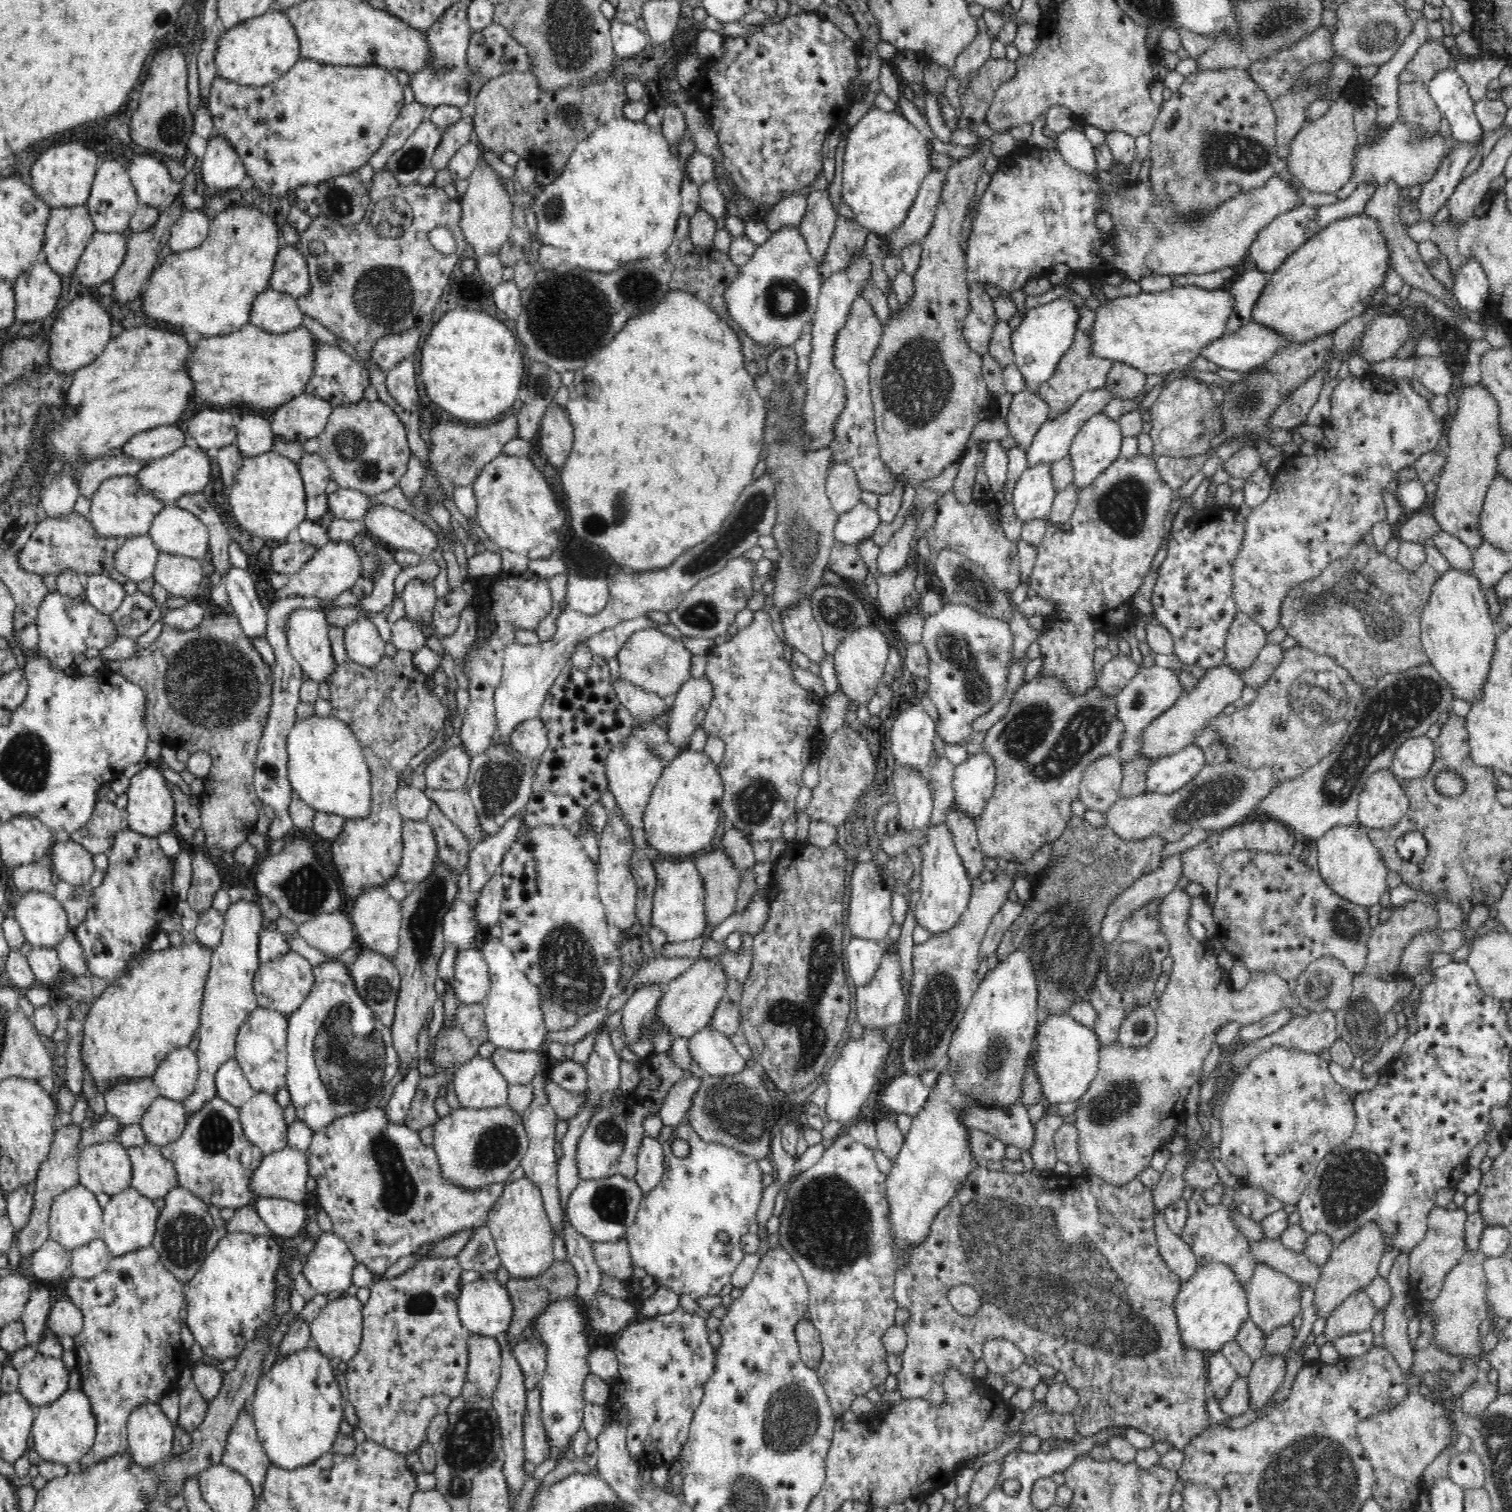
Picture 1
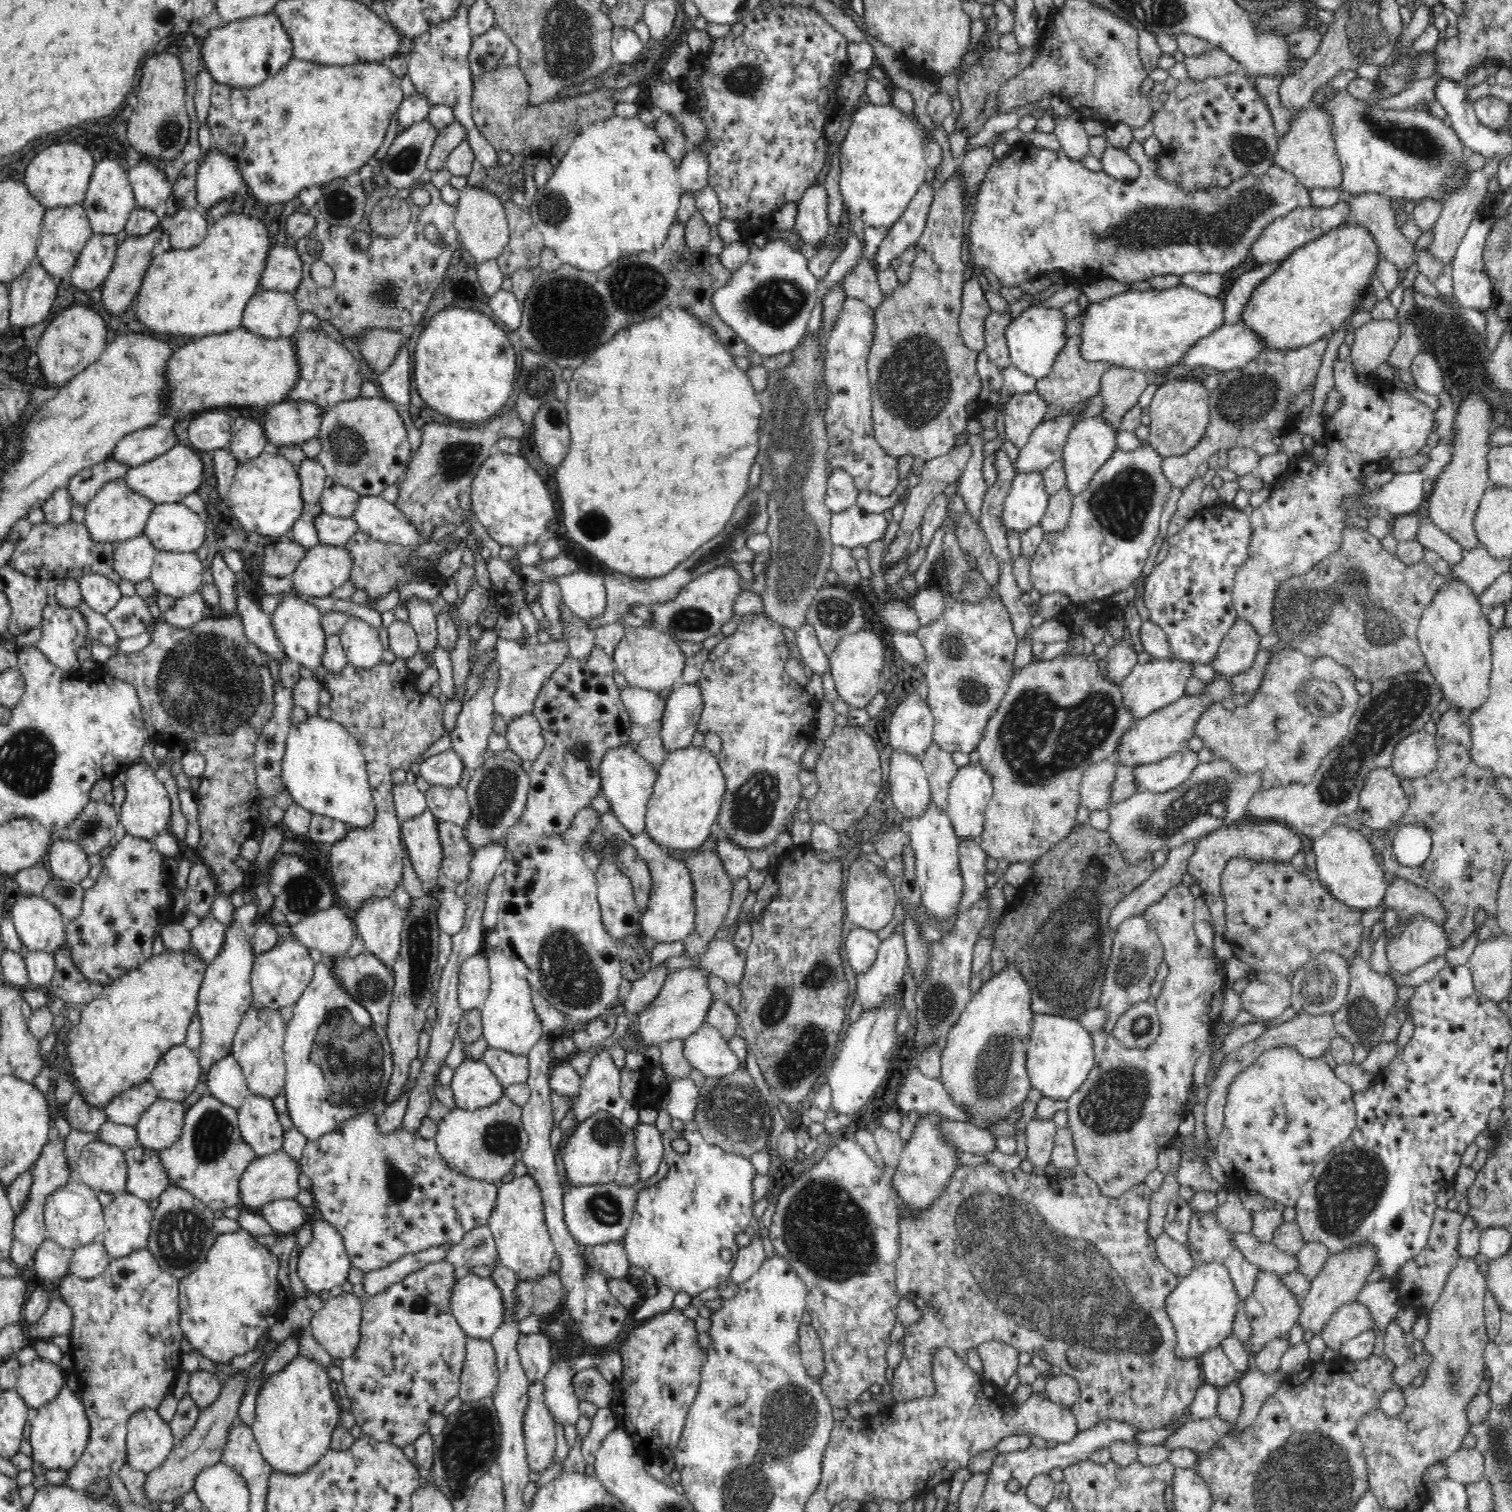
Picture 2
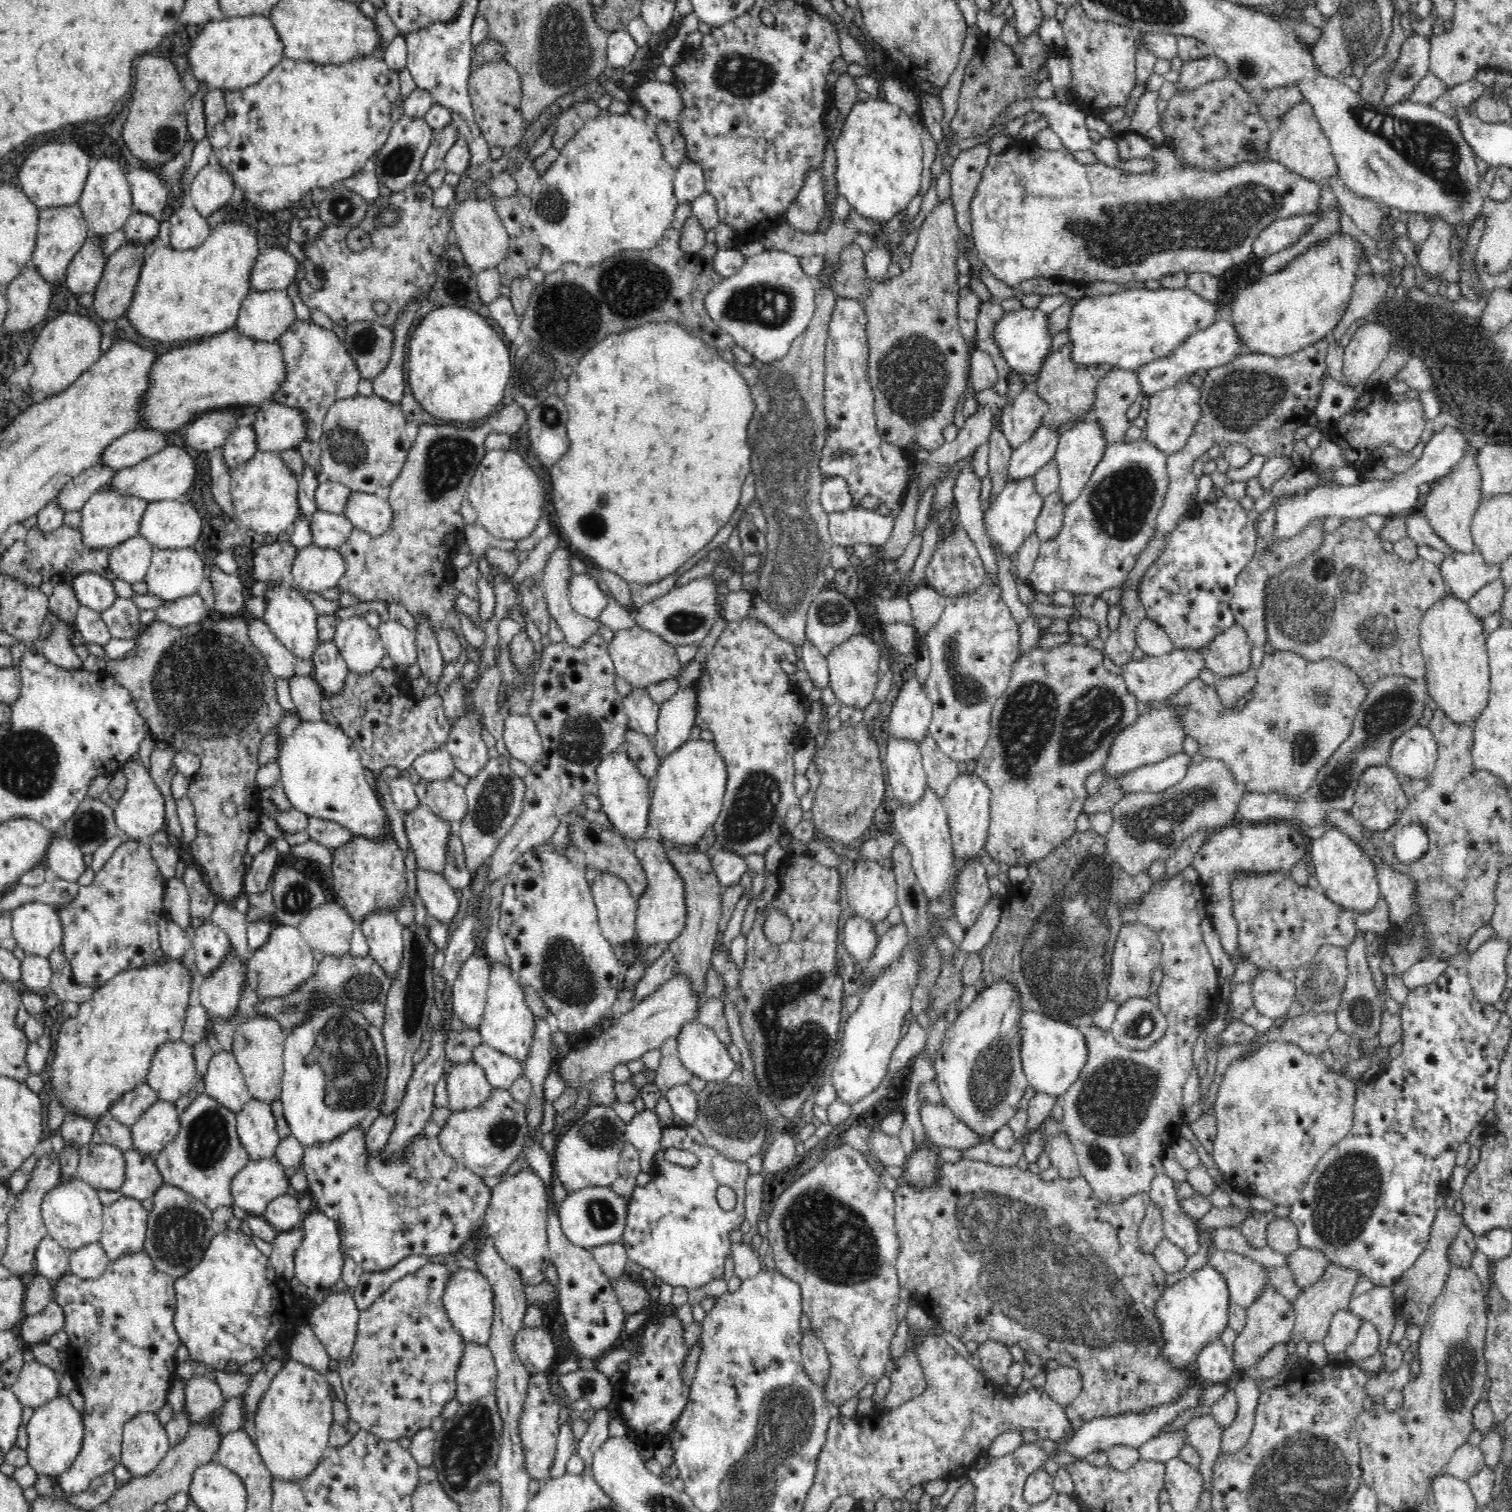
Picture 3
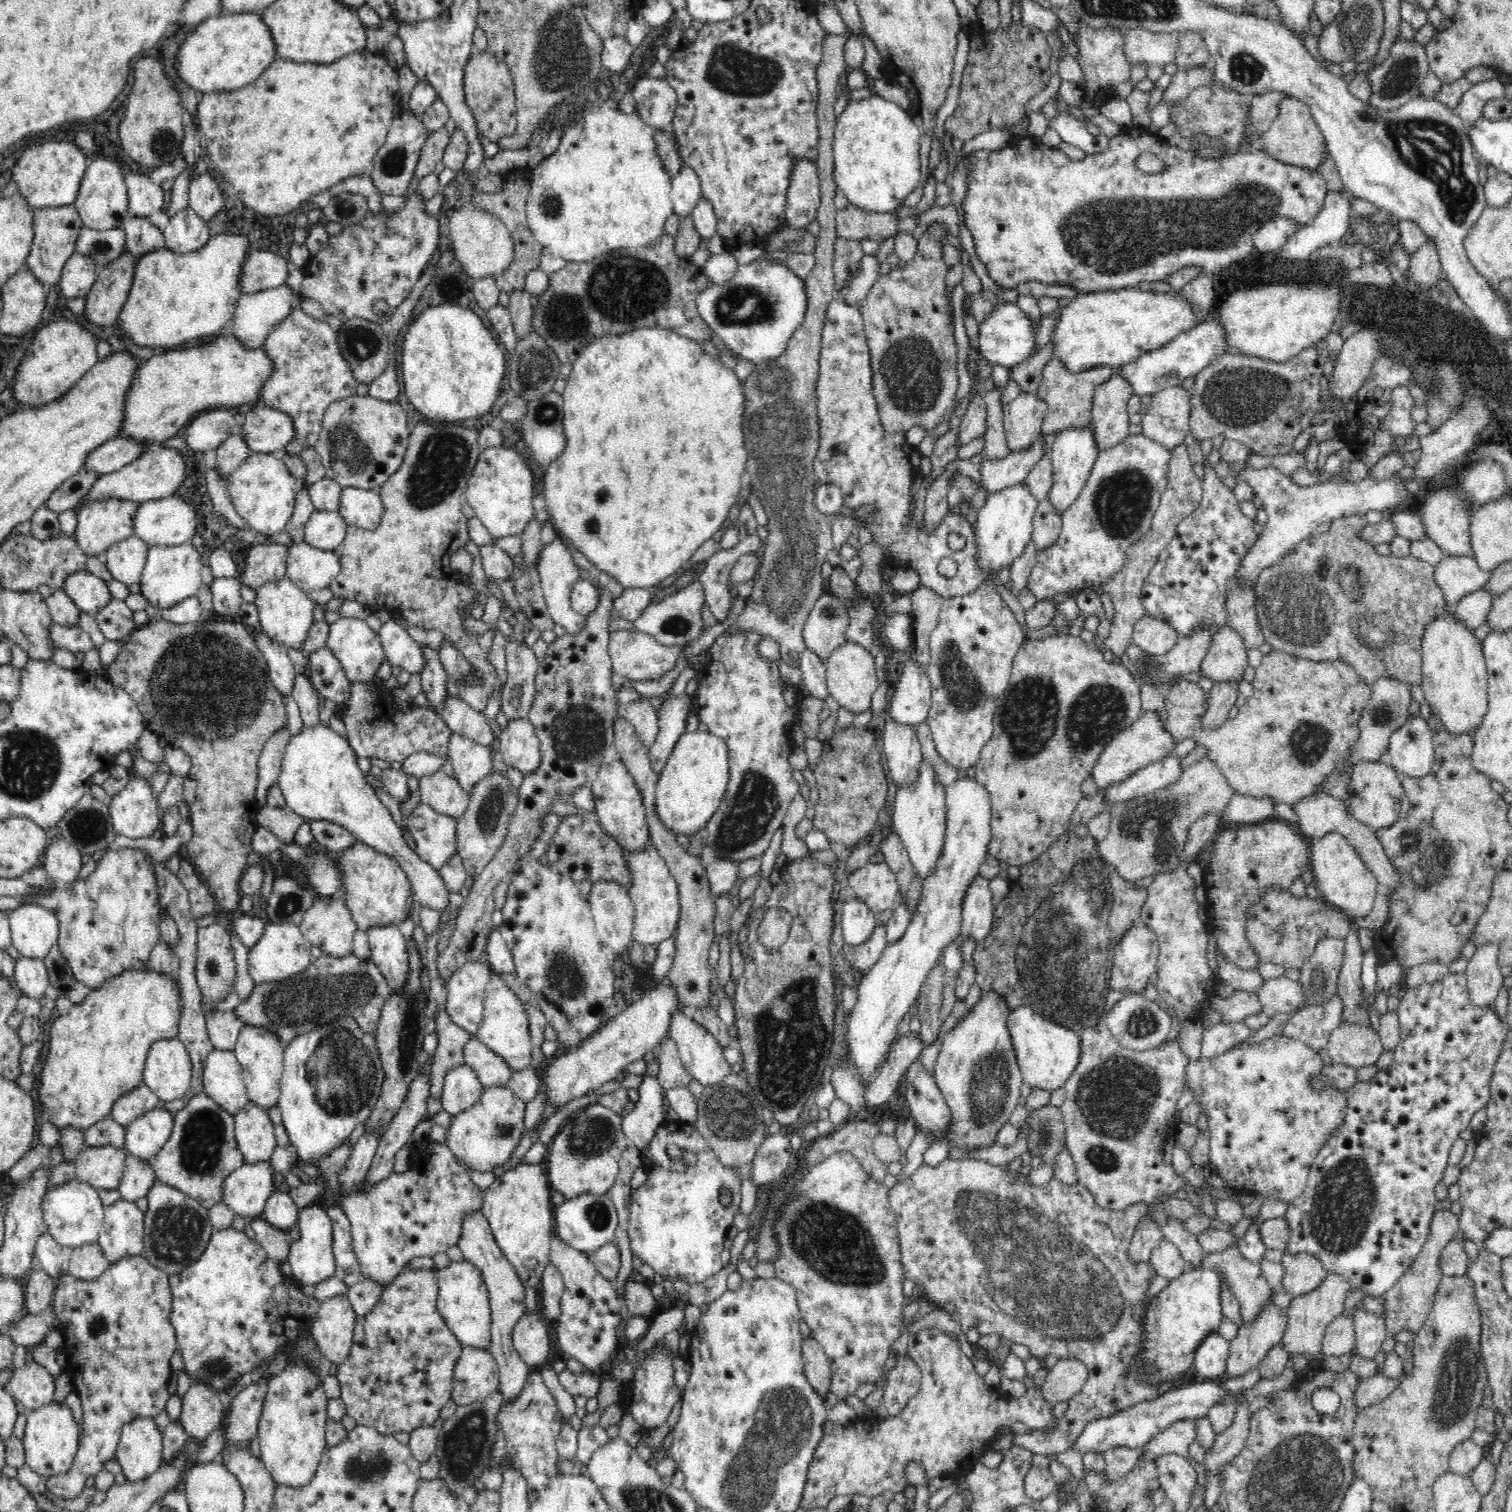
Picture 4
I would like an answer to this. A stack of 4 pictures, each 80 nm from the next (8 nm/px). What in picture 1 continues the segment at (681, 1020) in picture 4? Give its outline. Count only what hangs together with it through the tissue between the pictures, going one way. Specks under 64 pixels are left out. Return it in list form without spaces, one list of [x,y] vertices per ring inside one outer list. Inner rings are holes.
[[[710,1025],[689,1038],[686,1060],[698,1062],[705,1075],[726,1076],[742,1072],[746,1059],[738,1054],[738,1047],[720,1031]]]

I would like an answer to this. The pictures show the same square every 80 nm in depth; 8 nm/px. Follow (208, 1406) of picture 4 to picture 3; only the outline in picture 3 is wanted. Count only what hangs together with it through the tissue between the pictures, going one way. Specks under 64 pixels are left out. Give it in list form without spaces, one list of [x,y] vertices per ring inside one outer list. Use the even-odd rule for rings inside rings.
[[[195,1374],[189,1379],[185,1384],[185,1396],[184,1410],[188,1411],[190,1424],[206,1417],[211,1419],[225,1403],[219,1384],[209,1375]]]

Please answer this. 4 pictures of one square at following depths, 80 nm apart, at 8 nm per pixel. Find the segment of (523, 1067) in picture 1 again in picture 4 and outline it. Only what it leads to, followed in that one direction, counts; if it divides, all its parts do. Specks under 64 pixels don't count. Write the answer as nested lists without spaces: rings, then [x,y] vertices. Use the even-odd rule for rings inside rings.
[[[476,1036],[470,1038],[463,1047],[463,1064],[478,1073],[478,1080],[485,1087],[507,1086],[514,1072],[502,1057],[490,1047],[482,1044]]]

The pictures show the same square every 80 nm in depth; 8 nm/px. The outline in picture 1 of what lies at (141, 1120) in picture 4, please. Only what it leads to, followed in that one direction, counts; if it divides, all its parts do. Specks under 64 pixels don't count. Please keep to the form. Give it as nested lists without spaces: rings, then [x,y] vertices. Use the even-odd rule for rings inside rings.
[[[159,1096],[152,1101],[140,1124],[148,1145],[160,1148],[180,1138],[187,1120],[182,1102]]]

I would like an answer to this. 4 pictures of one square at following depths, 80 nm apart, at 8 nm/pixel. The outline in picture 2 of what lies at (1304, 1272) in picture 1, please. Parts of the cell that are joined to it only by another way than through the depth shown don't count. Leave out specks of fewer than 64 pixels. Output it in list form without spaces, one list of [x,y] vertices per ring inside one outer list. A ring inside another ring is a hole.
[[[1234,1232],[1230,1237],[1243,1256],[1260,1271],[1275,1272],[1277,1275],[1298,1272],[1297,1256],[1279,1250],[1272,1241],[1259,1242],[1254,1235],[1246,1232]]]

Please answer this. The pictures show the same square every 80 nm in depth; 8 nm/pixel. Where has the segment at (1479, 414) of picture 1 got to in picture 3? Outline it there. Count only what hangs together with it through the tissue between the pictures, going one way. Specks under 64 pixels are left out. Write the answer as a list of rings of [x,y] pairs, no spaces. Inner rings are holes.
[[[1472,445],[1465,448],[1461,461],[1451,468],[1451,471],[1431,484],[1431,489],[1424,502],[1424,512],[1427,524],[1430,524],[1435,536],[1447,544],[1456,553],[1472,553],[1476,551],[1471,535],[1471,524],[1478,510],[1481,494],[1479,494],[1478,452]]]

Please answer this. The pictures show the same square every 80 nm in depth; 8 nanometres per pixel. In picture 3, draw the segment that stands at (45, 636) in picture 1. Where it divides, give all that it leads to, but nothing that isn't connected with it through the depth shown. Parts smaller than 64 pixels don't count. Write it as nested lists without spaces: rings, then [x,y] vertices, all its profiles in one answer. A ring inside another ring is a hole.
[[[49,612],[48,617],[51,619],[52,636],[41,642],[43,656],[55,666],[65,670],[79,670],[82,668],[78,662],[78,657],[75,652],[75,647],[71,646],[73,642],[73,631],[75,630],[75,623],[64,623],[64,621],[53,616]]]

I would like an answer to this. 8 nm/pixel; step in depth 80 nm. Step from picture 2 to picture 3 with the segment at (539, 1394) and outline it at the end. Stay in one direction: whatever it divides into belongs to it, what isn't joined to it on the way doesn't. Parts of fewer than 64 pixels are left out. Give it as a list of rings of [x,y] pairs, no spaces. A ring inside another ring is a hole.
[[[548,1374],[532,1375],[529,1378],[529,1388],[526,1398],[523,1400],[523,1408],[519,1412],[515,1430],[517,1430],[519,1446],[523,1452],[523,1468],[526,1469],[530,1478],[541,1483],[550,1480],[549,1472],[553,1468],[560,1428],[558,1412],[560,1412],[560,1405],[550,1391]]]

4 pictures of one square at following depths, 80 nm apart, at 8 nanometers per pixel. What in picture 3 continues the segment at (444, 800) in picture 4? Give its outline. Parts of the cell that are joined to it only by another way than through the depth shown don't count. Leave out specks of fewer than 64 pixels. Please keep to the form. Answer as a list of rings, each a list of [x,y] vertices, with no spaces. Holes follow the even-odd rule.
[[[452,779],[427,783],[424,802],[440,818],[448,819],[452,824],[459,824],[466,816],[467,800],[465,787],[455,784]]]

